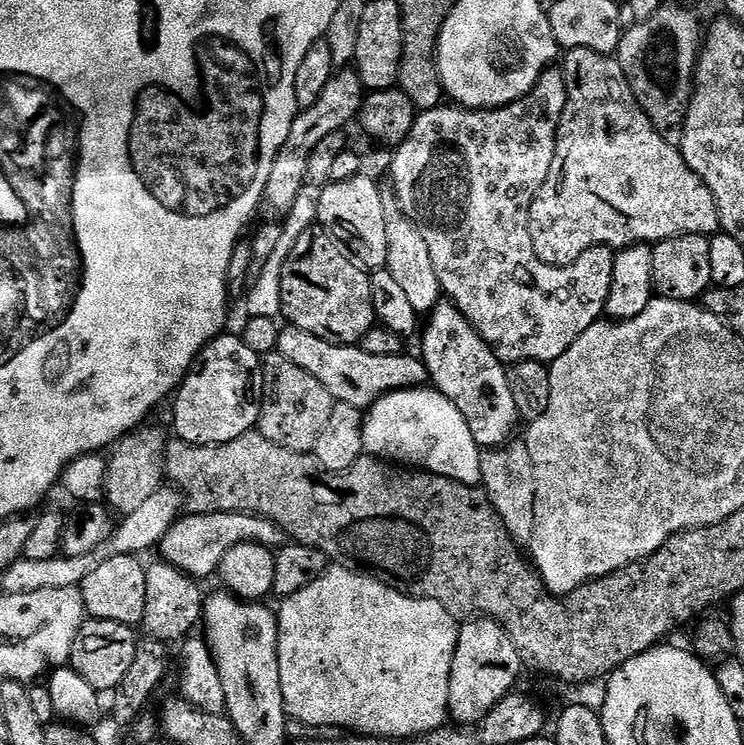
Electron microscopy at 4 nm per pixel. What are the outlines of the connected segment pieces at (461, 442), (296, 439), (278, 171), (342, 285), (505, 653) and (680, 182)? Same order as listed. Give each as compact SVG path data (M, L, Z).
M431 386L387 392L367 409L364 417L364 451L367 455L375 456L377 460L386 460L397 466L411 466L422 472L433 472L450 478L454 482L473 486L481 483L482 450L474 442L474 434L470 434L470 426L466 426L466 418L458 414L458 406L454 406L454 402L450 402L441 392Z
M279 350L265 355L262 363L264 396L260 400L259 432L286 450L311 453L318 442L318 434L322 434L326 421L330 419L334 403L330 390L326 390L314 374L306 374L302 366L294 366L294 362L290 362L290 358L283 356Z
M340 70L332 77L332 81L322 90L318 102L314 106L297 111L296 121L290 126L290 134L278 150L278 158L274 158L274 170L270 170L267 203L274 207L287 210L294 203L296 196L303 193L306 188L308 175L306 166L310 166L310 154L318 150L318 142L335 132L344 132L347 124L357 119L360 115L360 107L364 104L366 89L359 72L355 70Z
M313 226L298 238L288 261L281 268L281 306L283 315L288 315L289 325L310 330L310 334L333 340L335 344L359 345L361 338L377 323L371 275L349 255L341 241L319 226Z
M473 618L459 625L450 670L448 715L457 725L475 726L503 696L517 687L522 661L514 642L496 620Z
M571 49L562 63L562 71L568 83L568 97L566 98L566 110L560 119L560 129L556 135L556 153L552 164L548 167L542 183L537 187L536 196L530 206L530 238L536 251L536 257L542 262L553 264L555 268L566 268L578 258L586 254L591 248L610 248L619 250L633 246L655 246L662 240L669 240L675 236L706 236L713 237L721 231L718 206L714 202L714 194L710 194L710 186L694 172L684 160L684 153L677 145L666 142L662 134L650 122L650 118L640 108L636 95L632 93L632 87L628 85L626 74L622 70L619 59L603 52L594 50Z

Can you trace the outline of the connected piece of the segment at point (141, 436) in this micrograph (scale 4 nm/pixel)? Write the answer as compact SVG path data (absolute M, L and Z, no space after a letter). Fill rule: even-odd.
M137 427L115 445L113 456L107 457L108 472L104 476L104 500L113 513L126 517L144 505L146 498L158 491L166 480L164 453L170 436L160 428Z

